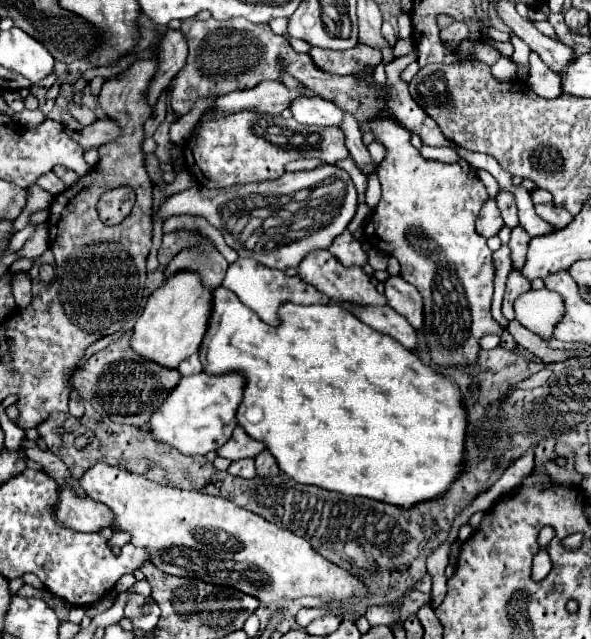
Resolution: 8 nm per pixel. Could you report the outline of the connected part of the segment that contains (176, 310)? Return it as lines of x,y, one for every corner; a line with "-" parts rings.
179,273
171,279
163,281
159,289
155,289
141,317
135,323
131,349
149,361
155,361
167,369
177,369
179,363
193,353
199,351
201,339
207,331
207,319
211,313
211,289
205,289
195,273

